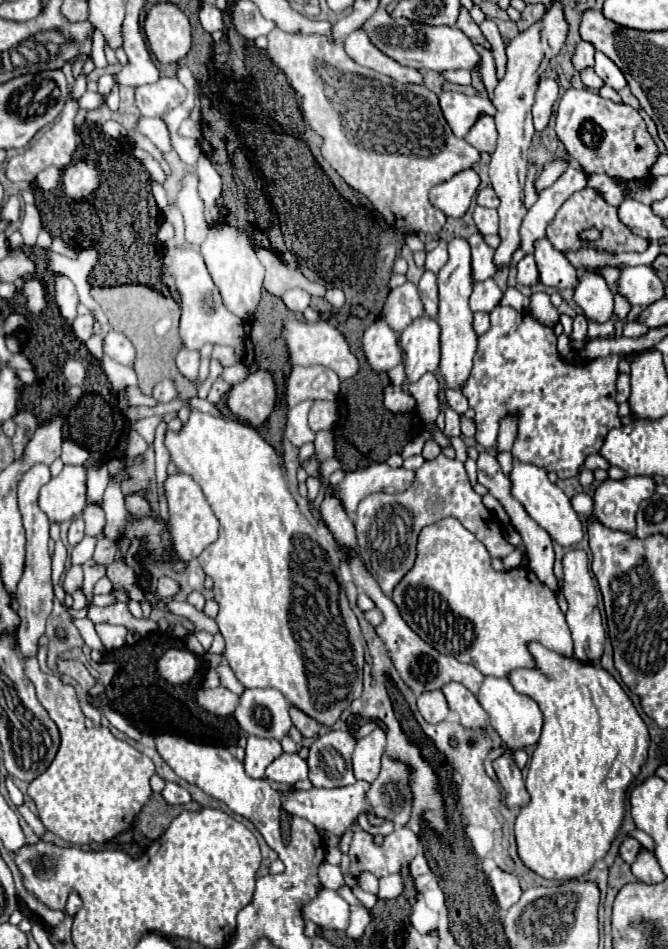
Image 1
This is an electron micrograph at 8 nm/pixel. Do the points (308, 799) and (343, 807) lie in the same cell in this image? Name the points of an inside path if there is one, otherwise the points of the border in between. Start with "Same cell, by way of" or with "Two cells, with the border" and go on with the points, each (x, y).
Same cell, by way of (314, 796)

